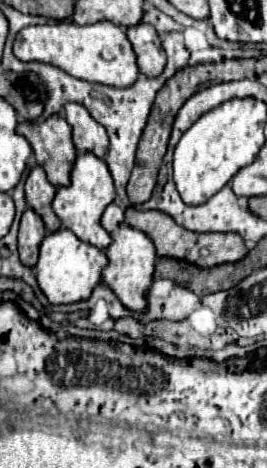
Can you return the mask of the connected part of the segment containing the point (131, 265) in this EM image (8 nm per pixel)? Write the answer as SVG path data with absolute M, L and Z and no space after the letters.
M110 203L102 215L102 227L110 233L112 243L106 249L108 265L102 271L102 281L114 291L114 295L120 299L120 303L134 311L134 313L146 313L148 311L148 299L146 293L152 287L154 281L154 269L156 269L156 249L152 241L140 233L138 229L130 227L124 221L124 211L116 205Z

